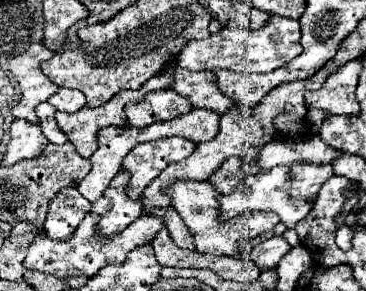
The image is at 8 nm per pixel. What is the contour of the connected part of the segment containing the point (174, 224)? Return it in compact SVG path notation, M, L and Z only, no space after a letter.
M167 206L167 208L153 208L153 210L147 214L165 218L165 224L167 224L167 228L169 228L169 234L171 234L173 242L175 242L179 248L195 250L193 238L191 238L191 234L189 234L187 226L183 224L181 216L179 216L171 206Z

